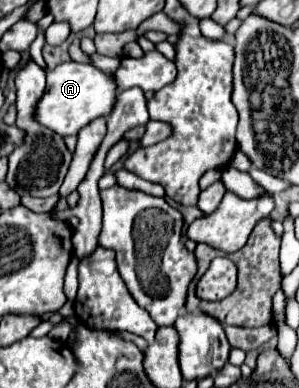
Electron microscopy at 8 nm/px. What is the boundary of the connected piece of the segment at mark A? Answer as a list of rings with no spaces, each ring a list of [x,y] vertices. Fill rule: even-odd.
[[[66,61],[56,69],[48,71],[48,85],[46,93],[40,99],[36,119],[60,133],[60,135],[76,135],[84,125],[98,117],[108,117],[118,101],[118,85],[112,73],[104,73],[92,63],[76,63]]]

